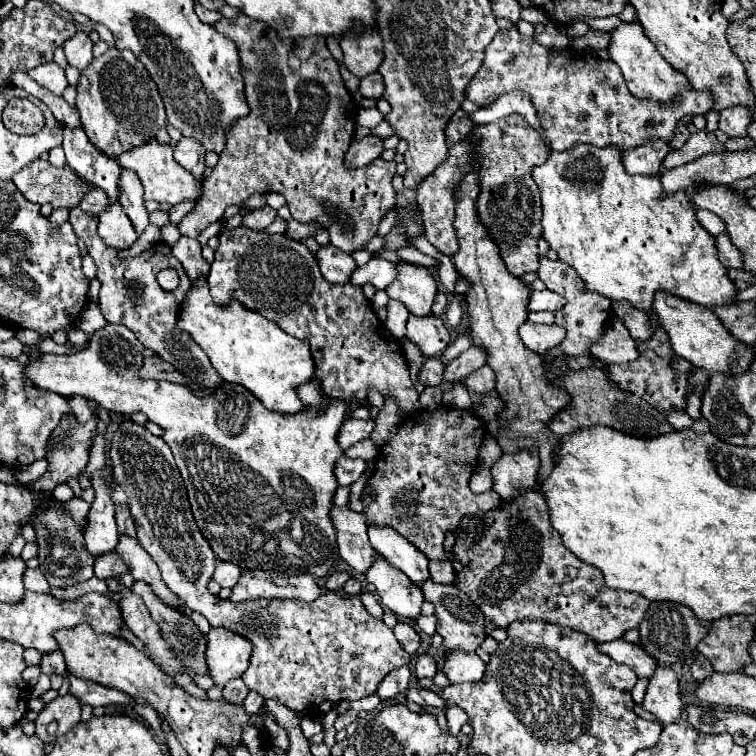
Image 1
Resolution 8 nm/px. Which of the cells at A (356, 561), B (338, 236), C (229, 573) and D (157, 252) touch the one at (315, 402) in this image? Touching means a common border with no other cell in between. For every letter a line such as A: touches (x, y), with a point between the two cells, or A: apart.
A: touches (335, 537)
B: apart
C: touches (231, 561)
D: touches (130, 331)

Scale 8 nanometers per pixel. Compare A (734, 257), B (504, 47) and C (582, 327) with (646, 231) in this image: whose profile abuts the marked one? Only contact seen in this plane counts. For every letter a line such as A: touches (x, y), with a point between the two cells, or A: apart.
A: touches (717, 255)
B: touches (587, 144)
C: touches (584, 280)

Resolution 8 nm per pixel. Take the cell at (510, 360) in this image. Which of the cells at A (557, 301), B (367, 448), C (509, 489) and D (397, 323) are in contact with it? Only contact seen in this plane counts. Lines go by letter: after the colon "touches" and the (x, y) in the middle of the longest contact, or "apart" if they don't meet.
A: touches (528, 302)
B: apart
C: touches (538, 469)
D: apart

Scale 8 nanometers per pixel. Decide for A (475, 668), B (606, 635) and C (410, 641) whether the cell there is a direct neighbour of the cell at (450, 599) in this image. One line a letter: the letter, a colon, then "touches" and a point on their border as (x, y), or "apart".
A: touches (463, 650)
B: touches (470, 599)
C: apart

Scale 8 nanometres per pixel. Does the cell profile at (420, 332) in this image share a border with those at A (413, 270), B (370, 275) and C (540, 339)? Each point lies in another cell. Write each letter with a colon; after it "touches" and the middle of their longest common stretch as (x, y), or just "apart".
A: touches (421, 315)
B: apart
C: apart

